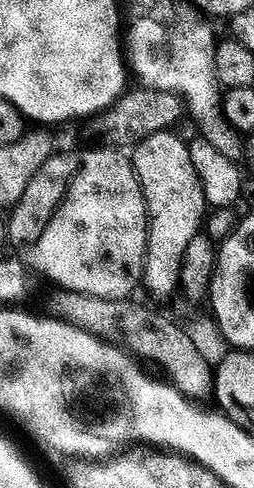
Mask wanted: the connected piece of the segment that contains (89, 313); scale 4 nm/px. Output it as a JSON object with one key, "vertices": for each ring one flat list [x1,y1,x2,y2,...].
{"vertices":[[55,291,50,300,49,315,65,324,79,328,95,336,97,340,121,346,135,357,143,356,151,360,156,367,162,368,161,375,184,397,195,402,202,402,205,396,211,395,214,387,212,365,196,350,192,338,181,323,173,324,166,316,145,308,142,304,133,304,133,299,109,300,85,296,79,292]]}

